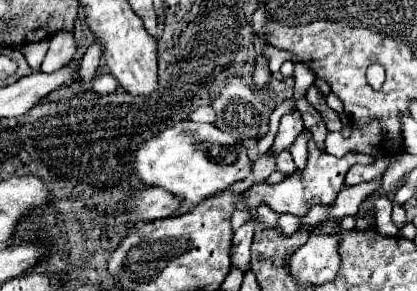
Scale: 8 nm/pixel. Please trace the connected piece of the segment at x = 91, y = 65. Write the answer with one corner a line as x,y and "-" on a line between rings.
95,41
86,51
80,62
79,74
80,80
78,83
85,84
90,82
99,66
99,62
102,56
101,44
99,41

